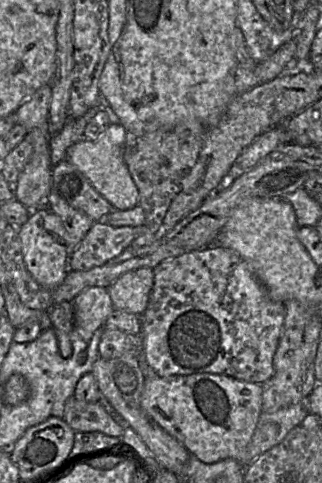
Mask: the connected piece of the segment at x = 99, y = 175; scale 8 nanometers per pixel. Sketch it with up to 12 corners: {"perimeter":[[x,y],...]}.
{"perimeter":[[125,128],[71,145],[73,164],[112,206],[139,204]]}

